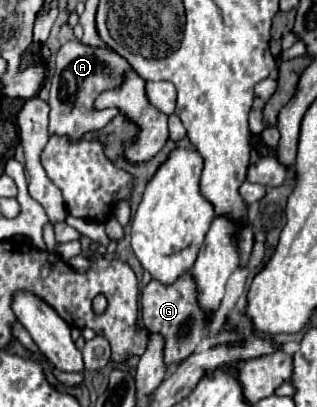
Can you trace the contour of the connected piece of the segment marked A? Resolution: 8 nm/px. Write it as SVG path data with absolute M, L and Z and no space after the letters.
M69 41L61 45L57 51L57 69L51 77L51 91L49 91L49 135L59 135L77 143L89 131L103 129L119 111L105 109L93 111L93 101L101 91L119 87L125 81L125 73L131 69L129 63L117 55L113 49L99 49L83 45L81 41Z

